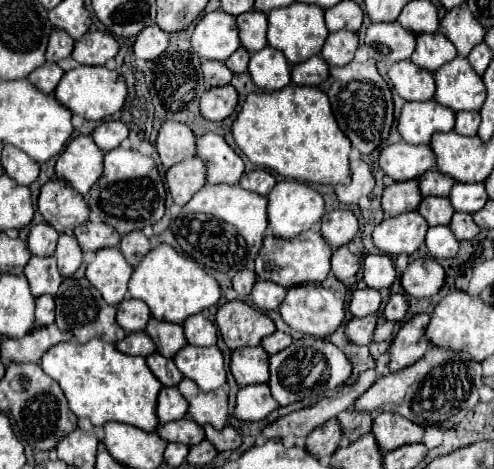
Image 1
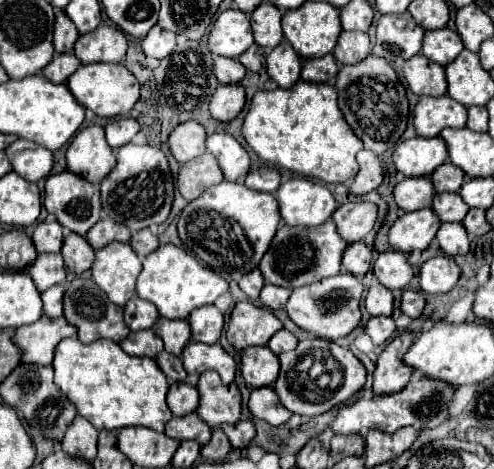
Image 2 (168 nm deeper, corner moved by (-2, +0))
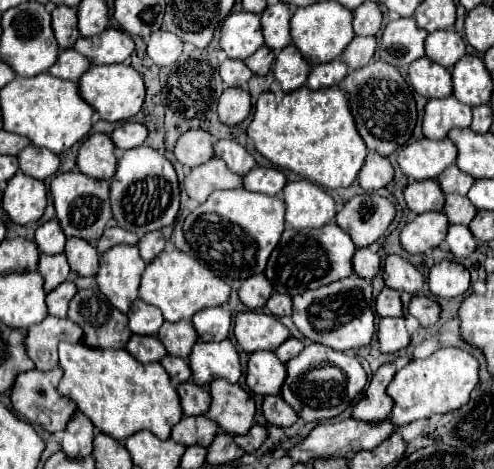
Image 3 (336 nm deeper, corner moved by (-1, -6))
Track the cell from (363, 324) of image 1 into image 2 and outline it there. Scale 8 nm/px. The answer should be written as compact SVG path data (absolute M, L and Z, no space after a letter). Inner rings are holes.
M376 316L376 318L368 320L368 324L364 326L364 332L372 338L374 346L380 346L396 332L396 324L388 316Z

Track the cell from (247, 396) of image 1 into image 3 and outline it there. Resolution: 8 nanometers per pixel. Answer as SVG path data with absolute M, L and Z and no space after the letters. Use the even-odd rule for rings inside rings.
M277 394L277 396L265 396L263 400L263 416L269 424L275 426L293 426L297 422L297 412ZM283 422L283 424L281 424Z

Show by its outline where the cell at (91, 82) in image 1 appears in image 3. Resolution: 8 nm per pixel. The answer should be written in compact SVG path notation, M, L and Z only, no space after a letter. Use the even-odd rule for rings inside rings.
M109 64L109 66L91 66L79 80L81 96L91 104L97 114L107 122L123 122L133 118L145 100L145 82L141 74L127 64Z

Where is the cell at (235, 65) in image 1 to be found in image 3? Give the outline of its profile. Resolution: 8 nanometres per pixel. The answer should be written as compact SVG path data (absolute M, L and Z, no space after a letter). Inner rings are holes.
M261 46L253 56L249 56L245 60L245 64L249 66L249 70L253 70L257 76L265 76L271 70L273 62L275 62L275 54L267 46Z

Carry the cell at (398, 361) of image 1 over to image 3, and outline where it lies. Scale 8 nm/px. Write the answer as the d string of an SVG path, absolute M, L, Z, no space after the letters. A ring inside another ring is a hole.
M385 364L373 374L361 402L353 404L351 418L361 420L361 422L381 422L391 414L393 402L385 390L387 390L387 384L391 382L393 374L395 374L393 364Z

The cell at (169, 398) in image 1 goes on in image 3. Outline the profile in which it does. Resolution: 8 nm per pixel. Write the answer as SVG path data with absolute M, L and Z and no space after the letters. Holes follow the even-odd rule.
M183 382L177 386L179 398L181 398L181 406L183 406L183 414L185 416L197 416L197 414L205 414L205 410L209 410L209 402L211 402L211 394L207 386L199 386L195 382Z

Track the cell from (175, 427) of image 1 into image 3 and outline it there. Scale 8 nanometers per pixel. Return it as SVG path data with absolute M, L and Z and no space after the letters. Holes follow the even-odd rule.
M183 416L179 424L173 426L171 438L185 446L209 446L217 436L219 426L205 416Z

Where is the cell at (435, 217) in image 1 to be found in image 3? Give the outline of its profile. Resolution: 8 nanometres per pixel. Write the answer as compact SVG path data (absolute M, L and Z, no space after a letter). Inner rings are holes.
M449 194L447 200L445 200L443 212L447 214L447 218L449 218L451 224L469 224L475 218L477 208L469 202L467 196Z

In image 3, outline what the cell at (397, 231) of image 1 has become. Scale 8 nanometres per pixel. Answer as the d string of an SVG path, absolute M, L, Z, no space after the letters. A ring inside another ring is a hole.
M425 212L407 222L401 230L401 244L409 254L423 254L437 248L449 230L449 220L443 212Z

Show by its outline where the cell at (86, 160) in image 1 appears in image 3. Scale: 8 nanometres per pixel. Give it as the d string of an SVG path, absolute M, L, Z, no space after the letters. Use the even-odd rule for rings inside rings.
M91 134L79 150L77 168L87 176L111 180L117 168L113 140L107 134Z

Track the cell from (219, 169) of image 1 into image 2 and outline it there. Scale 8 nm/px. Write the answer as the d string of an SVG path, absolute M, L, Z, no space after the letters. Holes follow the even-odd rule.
M222 132L222 134L206 136L206 148L218 160L226 180L236 182L238 178L248 174L250 156L230 134Z

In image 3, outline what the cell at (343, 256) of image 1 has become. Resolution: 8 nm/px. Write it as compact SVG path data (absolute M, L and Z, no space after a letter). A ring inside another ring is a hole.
M359 248L353 256L353 270L361 278L373 278L381 268L381 256L371 248Z

